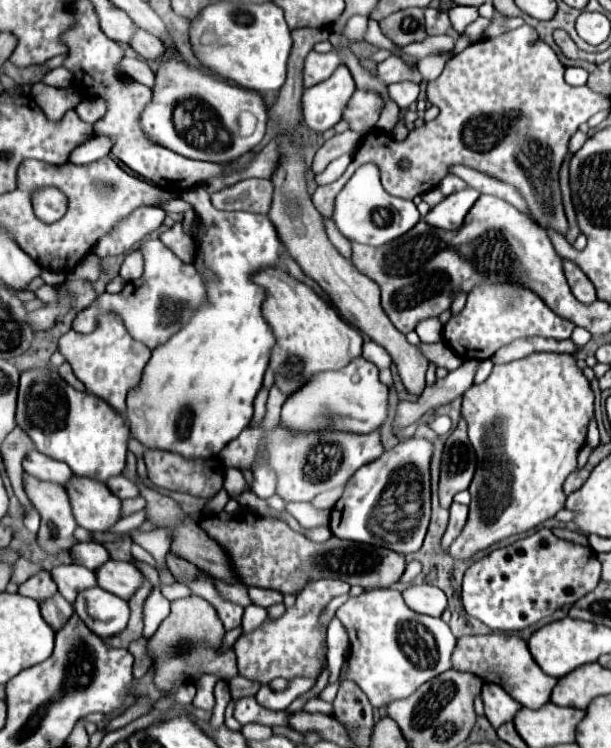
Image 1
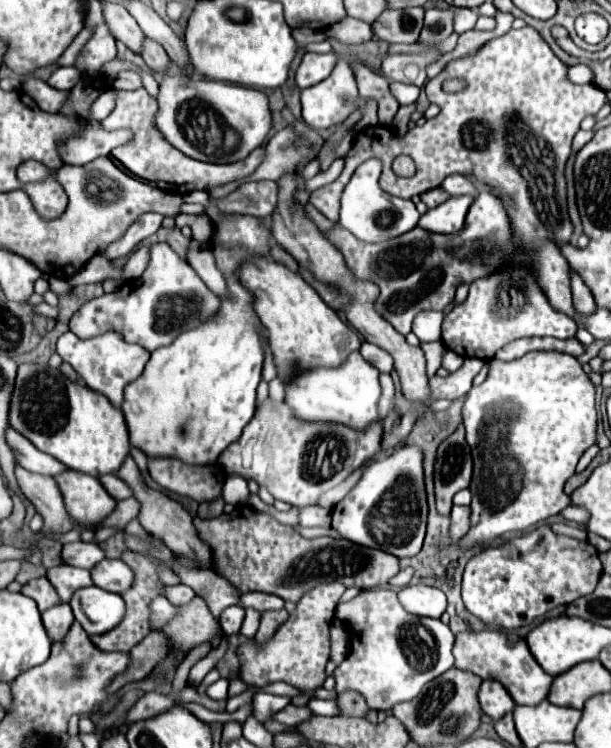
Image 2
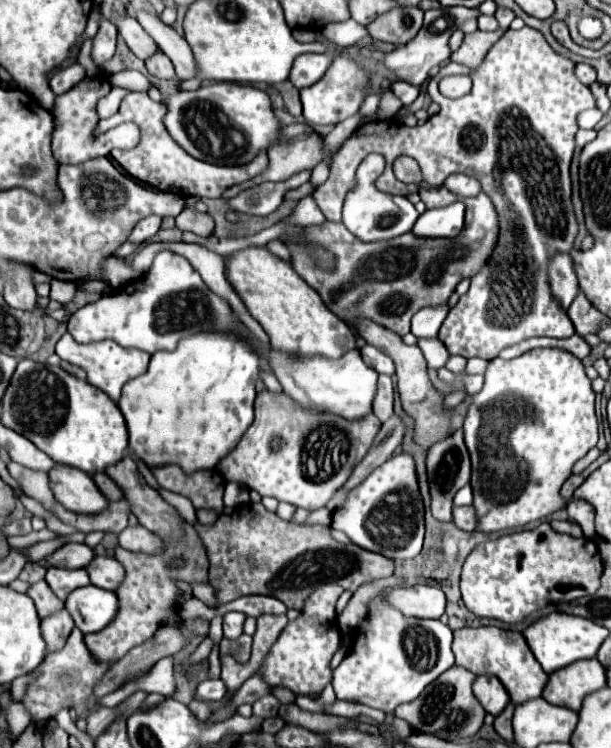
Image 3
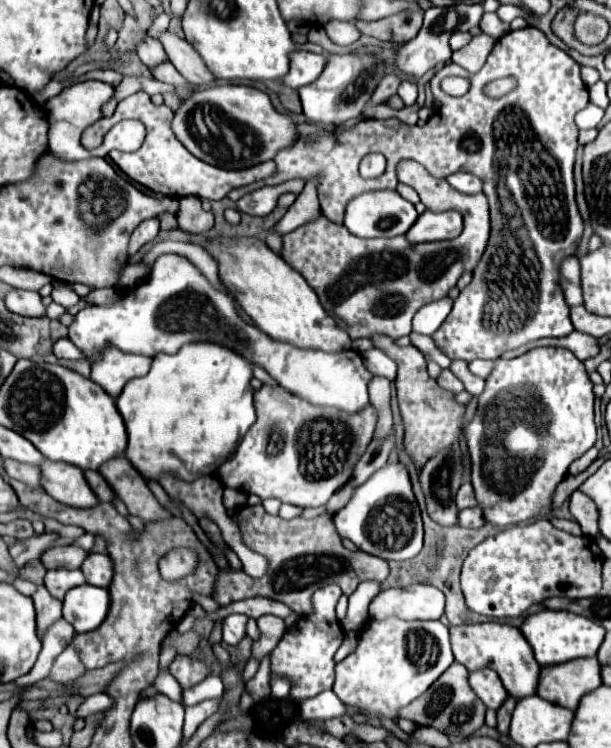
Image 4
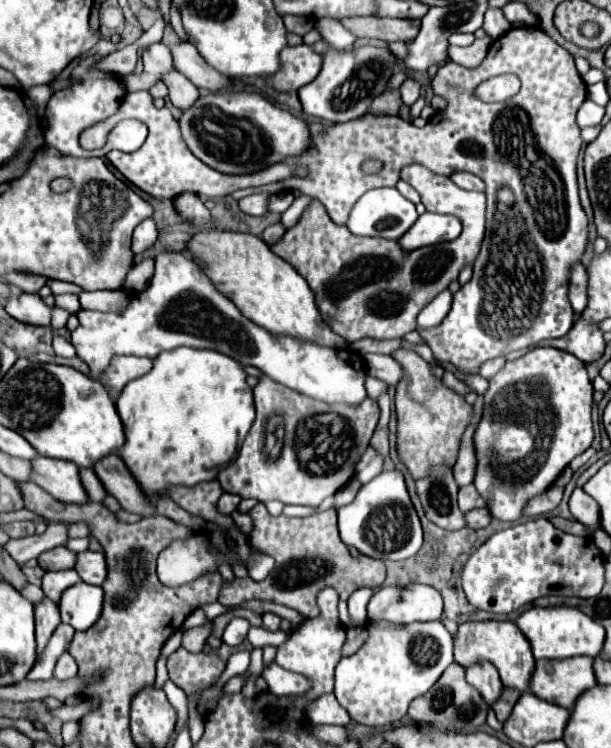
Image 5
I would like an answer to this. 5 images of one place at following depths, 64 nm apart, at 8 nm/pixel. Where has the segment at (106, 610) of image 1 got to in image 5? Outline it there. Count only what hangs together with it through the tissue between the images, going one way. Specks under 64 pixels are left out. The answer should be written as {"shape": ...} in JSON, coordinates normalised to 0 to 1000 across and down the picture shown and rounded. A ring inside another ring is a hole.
{"shape":[[[128,778],[128,783],[118,783],[98,799],[101,832],[115,834],[121,842],[131,845],[144,842],[164,826],[167,805],[170,805],[170,789],[164,783]]]}

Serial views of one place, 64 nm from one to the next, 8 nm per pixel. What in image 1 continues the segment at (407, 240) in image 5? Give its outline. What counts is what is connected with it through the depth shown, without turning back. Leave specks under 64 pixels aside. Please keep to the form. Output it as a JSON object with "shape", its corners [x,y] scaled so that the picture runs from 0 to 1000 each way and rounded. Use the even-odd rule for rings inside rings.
{"shape":[[[759,251],[759,254],[746,257],[746,259],[736,259],[700,283],[697,297],[714,302],[714,305],[746,307],[756,299],[766,281],[782,267],[782,262],[786,262],[786,257],[776,254],[776,251]]]}

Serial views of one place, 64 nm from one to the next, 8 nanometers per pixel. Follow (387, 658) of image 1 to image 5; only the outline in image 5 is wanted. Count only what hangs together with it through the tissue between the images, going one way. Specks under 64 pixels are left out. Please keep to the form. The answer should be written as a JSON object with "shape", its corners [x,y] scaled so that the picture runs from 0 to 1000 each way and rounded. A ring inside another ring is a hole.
{"shape":[[[717,829],[648,840],[602,837],[602,853],[592,866],[553,885],[547,928],[573,960],[596,971],[625,973],[651,968],[664,957],[668,941],[697,928],[740,885],[740,848]]]}

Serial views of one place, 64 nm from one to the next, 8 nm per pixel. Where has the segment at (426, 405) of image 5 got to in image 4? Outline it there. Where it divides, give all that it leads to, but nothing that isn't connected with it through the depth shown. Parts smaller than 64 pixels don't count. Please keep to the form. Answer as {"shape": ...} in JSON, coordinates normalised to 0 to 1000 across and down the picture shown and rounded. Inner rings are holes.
{"shape":[[[612,447],[609,460],[622,465],[628,473],[635,473],[651,487],[651,503],[648,503],[648,524],[651,524],[651,540],[655,551],[664,567],[664,583],[661,596],[674,615],[691,626],[691,620],[707,612],[717,602],[736,596],[743,586],[756,578],[756,553],[759,543],[743,537],[743,527],[720,519],[714,508],[707,508],[697,497],[697,479],[681,463],[651,463],[638,449],[632,447]]]}

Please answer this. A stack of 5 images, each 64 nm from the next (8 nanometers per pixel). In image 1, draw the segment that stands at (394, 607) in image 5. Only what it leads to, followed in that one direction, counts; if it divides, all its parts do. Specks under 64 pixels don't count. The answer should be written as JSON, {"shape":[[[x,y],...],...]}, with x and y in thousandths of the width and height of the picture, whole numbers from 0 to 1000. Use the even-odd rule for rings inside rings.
{"shape":[[[704,781],[691,783],[671,783],[658,791],[661,805],[684,821],[700,821],[700,824],[723,824],[730,816],[730,794]]]}

